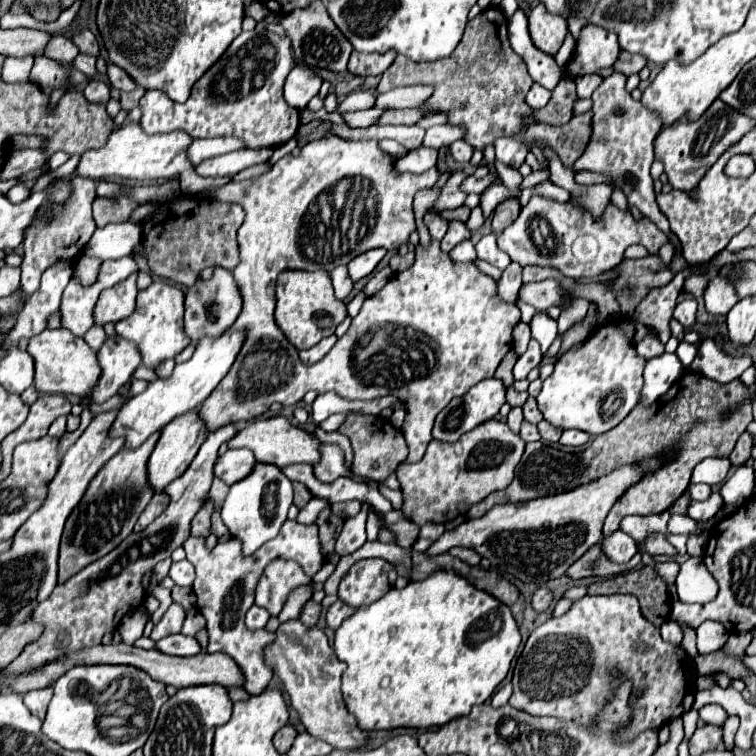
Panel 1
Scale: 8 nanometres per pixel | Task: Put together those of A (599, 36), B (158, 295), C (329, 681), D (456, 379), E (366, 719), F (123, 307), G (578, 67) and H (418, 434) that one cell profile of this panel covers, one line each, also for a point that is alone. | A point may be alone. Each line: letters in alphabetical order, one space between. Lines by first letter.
A G
B
C
D H
E
F

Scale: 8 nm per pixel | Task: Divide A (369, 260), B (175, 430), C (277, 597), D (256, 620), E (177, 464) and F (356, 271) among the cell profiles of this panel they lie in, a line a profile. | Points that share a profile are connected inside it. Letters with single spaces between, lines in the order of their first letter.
A F
B E
C
D

